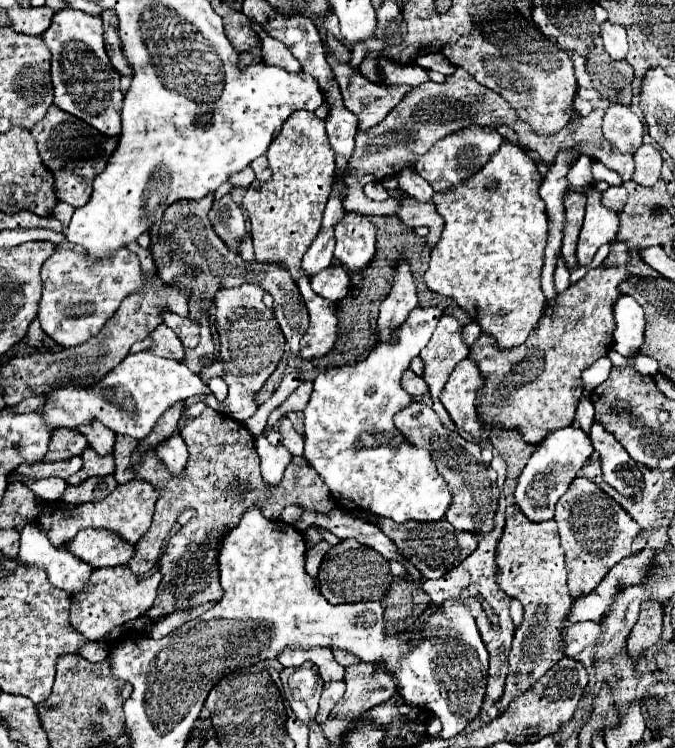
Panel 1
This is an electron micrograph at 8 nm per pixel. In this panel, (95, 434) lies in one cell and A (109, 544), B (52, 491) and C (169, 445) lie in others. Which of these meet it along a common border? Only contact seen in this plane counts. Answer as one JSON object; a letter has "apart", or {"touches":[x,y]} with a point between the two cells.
{"A":"apart","B":"apart","C":"apart"}

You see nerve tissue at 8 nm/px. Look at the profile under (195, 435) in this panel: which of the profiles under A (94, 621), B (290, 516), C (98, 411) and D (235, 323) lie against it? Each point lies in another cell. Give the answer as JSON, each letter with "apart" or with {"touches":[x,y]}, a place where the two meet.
{"A":{"touches":[157,588]},"B":{"touches":[287,506]},"C":{"touches":[129,436]},"D":{"touches":[230,416]}}

